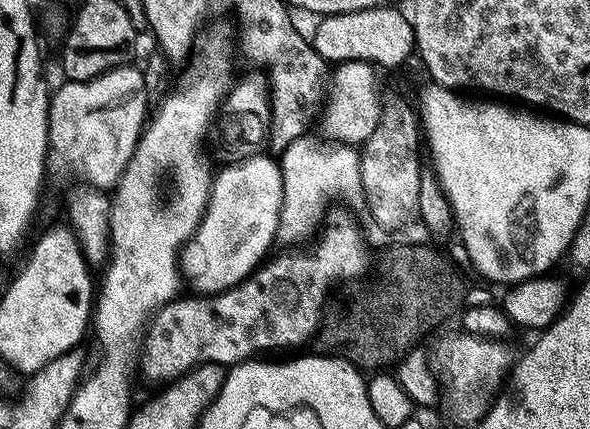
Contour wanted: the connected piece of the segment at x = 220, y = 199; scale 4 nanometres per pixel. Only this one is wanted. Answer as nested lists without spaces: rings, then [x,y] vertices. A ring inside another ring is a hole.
[[[260,154],[245,158],[236,164],[220,167],[211,181],[211,196],[207,200],[203,216],[199,219],[197,230],[179,253],[179,271],[182,279],[186,283],[188,280],[195,287],[192,289],[199,294],[223,292],[226,288],[232,288],[233,285],[246,280],[268,255],[267,247],[276,239],[281,208],[282,170],[278,159]]]

